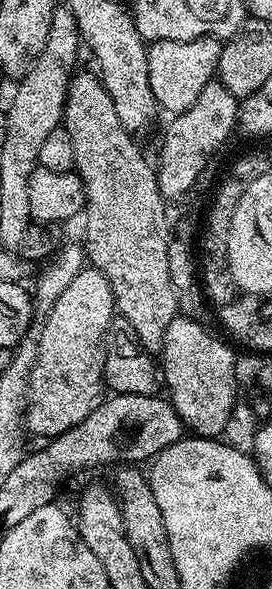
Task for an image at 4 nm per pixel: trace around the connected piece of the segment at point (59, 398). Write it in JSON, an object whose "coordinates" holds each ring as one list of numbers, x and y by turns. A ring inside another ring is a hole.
{"coordinates":[[84,266,42,317,43,329,37,332,37,362,33,362,27,382,25,428,30,435,59,436,85,422,101,406,105,399,105,330,116,314,109,278,101,270]]}

